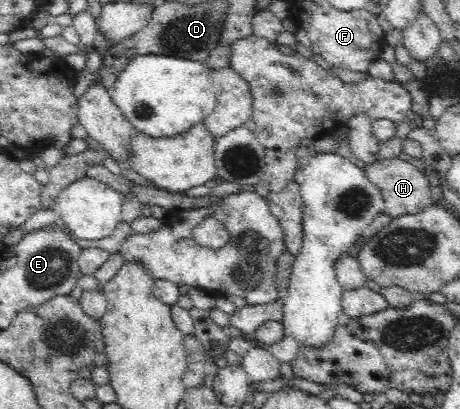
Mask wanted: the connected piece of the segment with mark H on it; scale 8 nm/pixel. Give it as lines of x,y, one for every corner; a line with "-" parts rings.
383,156
375,164
366,165
363,172
369,182
379,189
385,203
383,212
393,219
403,214
418,214
434,204
426,172
419,172
412,164
400,158

